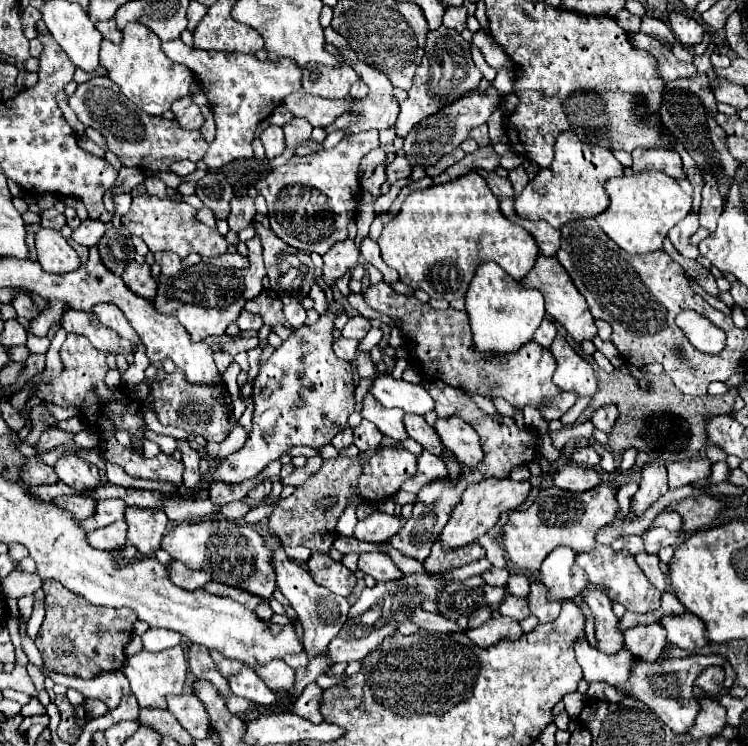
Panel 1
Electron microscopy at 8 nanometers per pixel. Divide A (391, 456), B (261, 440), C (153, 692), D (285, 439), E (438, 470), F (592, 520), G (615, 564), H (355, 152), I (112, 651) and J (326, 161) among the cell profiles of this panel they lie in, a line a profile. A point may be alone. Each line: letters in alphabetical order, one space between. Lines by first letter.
A
B D
C
E
F
G
H J
I

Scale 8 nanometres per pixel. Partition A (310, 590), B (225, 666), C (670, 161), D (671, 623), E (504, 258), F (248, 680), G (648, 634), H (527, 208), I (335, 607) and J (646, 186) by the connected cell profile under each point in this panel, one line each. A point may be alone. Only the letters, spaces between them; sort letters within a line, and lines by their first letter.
A I
B
C
D
E
F
G
H
J

